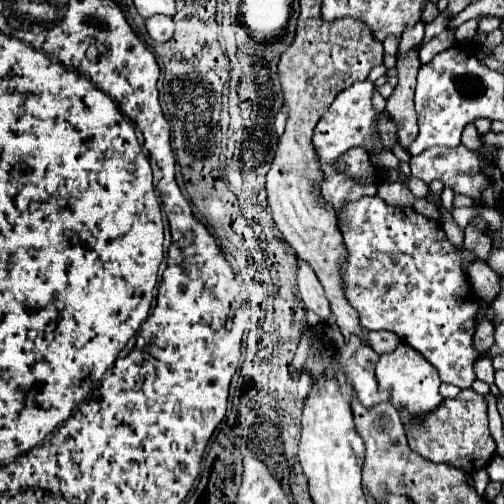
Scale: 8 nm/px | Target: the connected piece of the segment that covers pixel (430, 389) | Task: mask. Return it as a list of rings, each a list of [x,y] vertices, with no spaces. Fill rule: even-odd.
[[[398,344],[398,348],[394,352],[380,356],[380,360],[376,362],[376,378],[378,378],[380,390],[386,390],[386,388],[392,390],[392,398],[390,398],[392,404],[398,410],[408,408],[408,412],[412,412],[414,416],[434,410],[444,400],[438,392],[440,378],[438,378],[436,368],[408,344]]]

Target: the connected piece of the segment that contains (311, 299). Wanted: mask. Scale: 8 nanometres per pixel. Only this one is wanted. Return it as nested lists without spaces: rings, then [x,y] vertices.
[[[302,260],[298,262],[298,288],[300,288],[300,296],[302,296],[302,302],[306,304],[306,308],[316,312],[324,324],[330,324],[332,312],[330,312],[330,304],[324,296],[324,288],[322,288],[320,280],[316,278],[314,270]]]

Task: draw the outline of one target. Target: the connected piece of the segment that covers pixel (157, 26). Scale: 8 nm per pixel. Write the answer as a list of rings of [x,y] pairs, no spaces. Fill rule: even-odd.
[[[152,16],[146,20],[146,28],[156,42],[168,42],[174,36],[174,22],[166,16]]]

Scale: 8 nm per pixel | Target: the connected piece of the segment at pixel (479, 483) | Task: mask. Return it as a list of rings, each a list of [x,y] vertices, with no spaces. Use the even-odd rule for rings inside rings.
[[[485,469],[478,470],[472,474],[472,480],[474,482],[474,487],[477,491],[477,494],[480,497],[484,496],[485,490],[490,483],[490,478]]]

